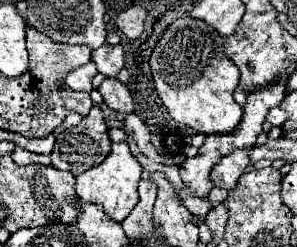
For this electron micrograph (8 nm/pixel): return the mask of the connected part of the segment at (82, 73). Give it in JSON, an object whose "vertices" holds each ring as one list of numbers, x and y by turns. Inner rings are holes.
{"vertices":[[89,61,87,65,83,65,67,75,65,82,73,91,89,93,93,90,92,80,95,73,97,73,97,67,93,61]]}

